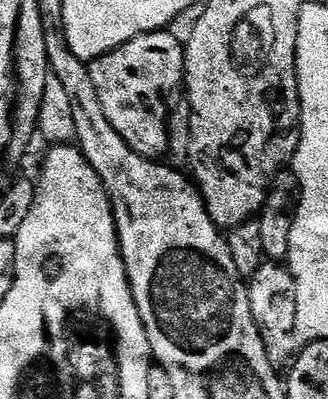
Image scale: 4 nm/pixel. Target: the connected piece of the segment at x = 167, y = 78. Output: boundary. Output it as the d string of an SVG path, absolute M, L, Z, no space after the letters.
M163 29L140 34L88 63L95 92L99 92L99 104L103 104L103 116L107 116L111 128L115 128L139 156L154 160L164 159L168 152L171 99L185 81L185 48L181 38L169 33L173 32Z

